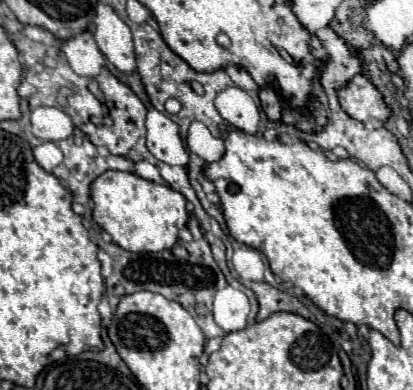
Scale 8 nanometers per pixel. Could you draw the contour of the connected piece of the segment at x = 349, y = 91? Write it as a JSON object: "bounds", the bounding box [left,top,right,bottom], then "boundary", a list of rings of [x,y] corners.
{"bounds":[336,74,390,122],"boundary":[[[362,74],[348,80],[344,88],[338,88],[336,96],[340,100],[340,106],[346,110],[346,114],[352,116],[354,120],[366,122],[372,116],[384,122],[390,116],[390,108],[386,106],[382,94]]]}

